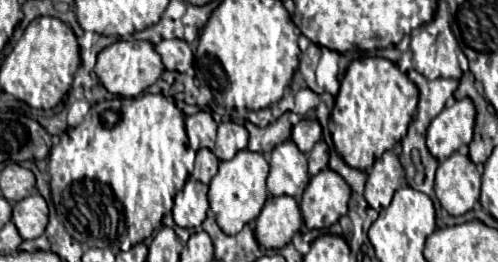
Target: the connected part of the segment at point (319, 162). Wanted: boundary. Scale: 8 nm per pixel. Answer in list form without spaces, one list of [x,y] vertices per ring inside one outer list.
[[[320,140],[308,154],[308,172],[310,172],[310,176],[314,176],[320,170],[324,170],[326,166],[328,166],[328,146],[324,140]]]

